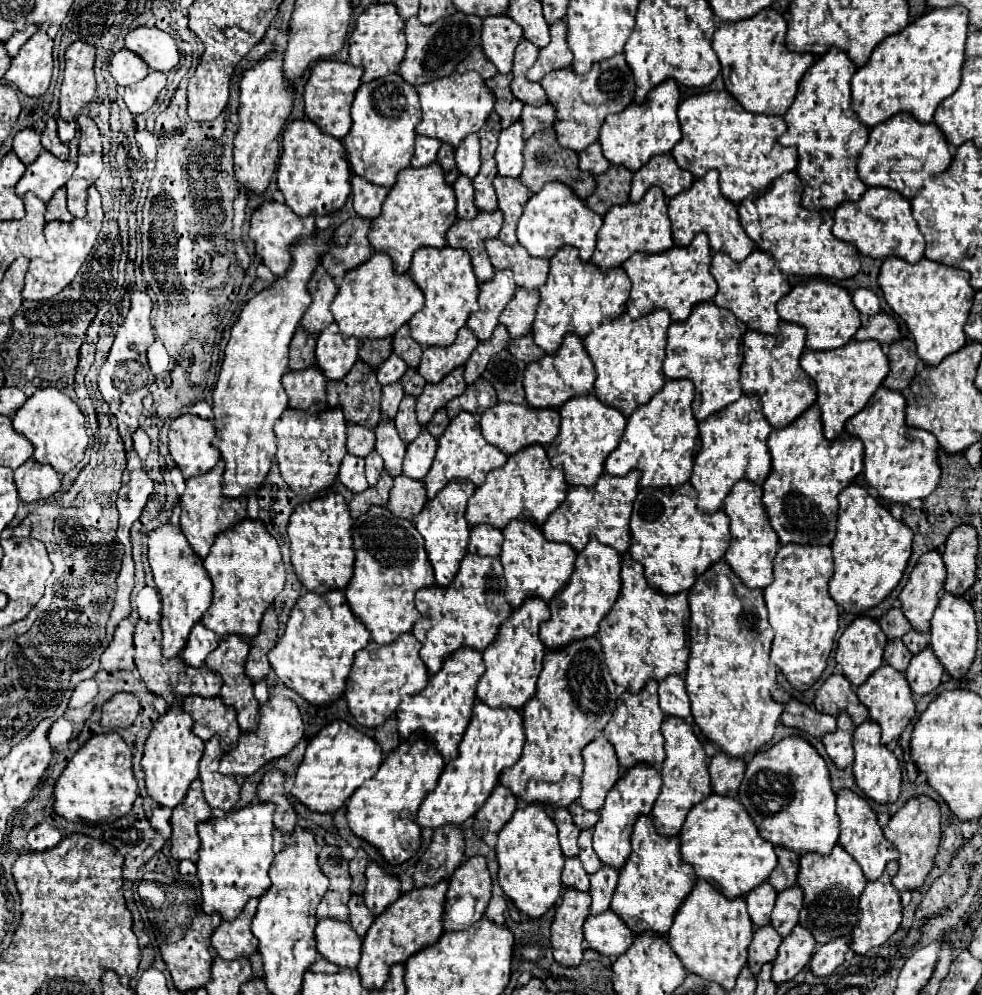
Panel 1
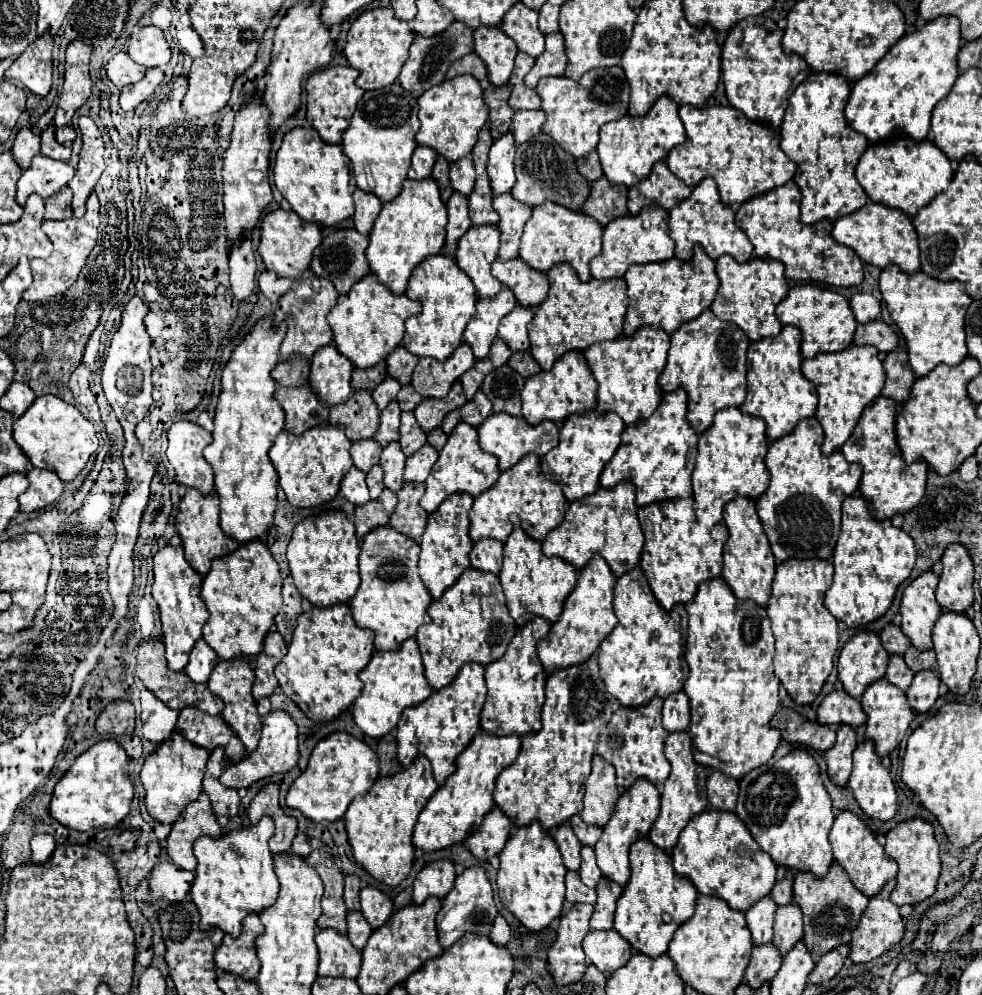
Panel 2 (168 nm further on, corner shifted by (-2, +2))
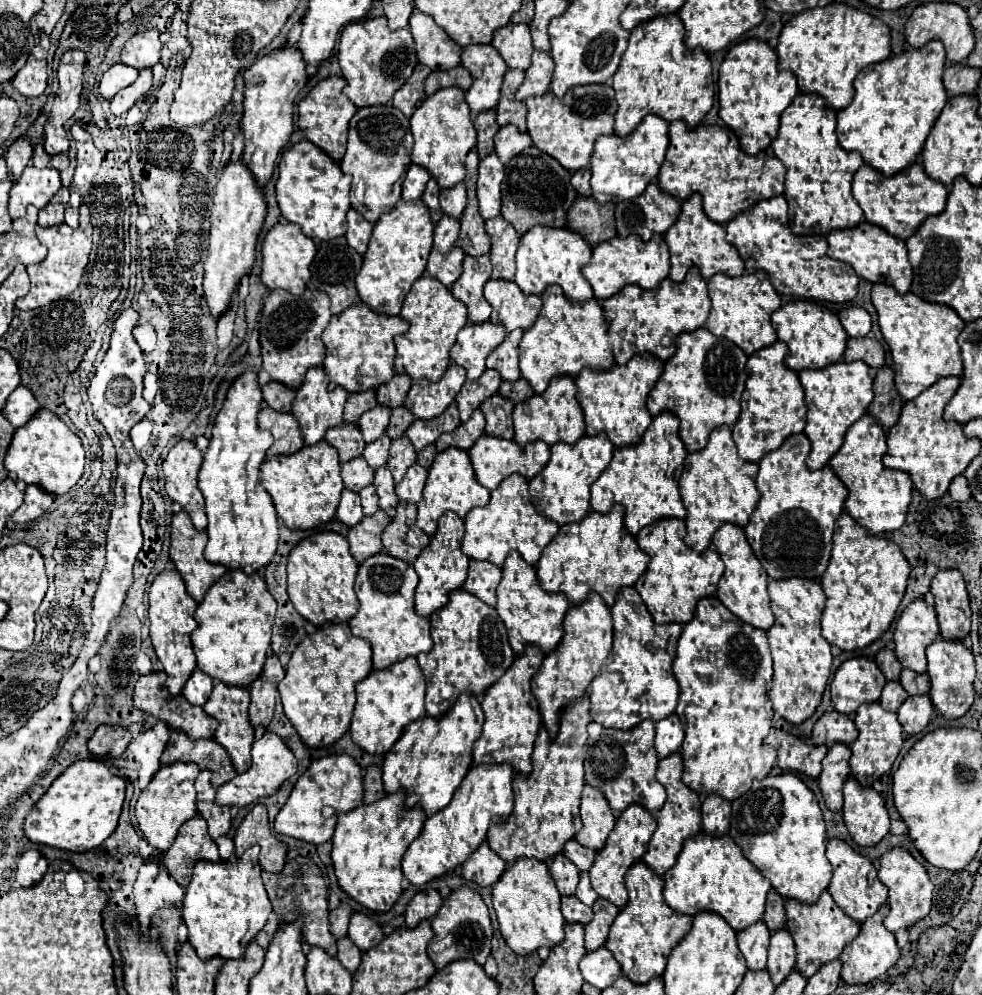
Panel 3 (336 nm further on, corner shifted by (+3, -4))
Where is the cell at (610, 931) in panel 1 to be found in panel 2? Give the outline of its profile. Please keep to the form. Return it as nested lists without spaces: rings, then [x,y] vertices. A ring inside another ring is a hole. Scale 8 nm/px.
[[[615,930],[589,932],[583,940],[583,950],[599,972],[615,972],[631,958],[631,944],[623,940]]]

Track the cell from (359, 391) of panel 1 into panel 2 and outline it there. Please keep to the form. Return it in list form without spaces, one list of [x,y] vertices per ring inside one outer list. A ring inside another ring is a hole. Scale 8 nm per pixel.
[[[353,392],[345,404],[333,406],[329,410],[329,424],[343,426],[351,442],[373,438],[379,428],[379,410],[371,392]]]

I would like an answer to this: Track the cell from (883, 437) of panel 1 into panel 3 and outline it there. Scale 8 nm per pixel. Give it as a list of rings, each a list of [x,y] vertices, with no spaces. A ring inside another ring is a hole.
[[[866,412],[858,422],[854,422],[848,428],[842,448],[828,462],[850,492],[846,498],[846,512],[850,512],[852,518],[870,534],[898,530],[906,520],[906,512],[912,500],[914,486],[910,474],[884,468],[882,464],[884,454],[886,454],[886,430],[882,428],[882,424],[878,424],[876,418],[872,418],[872,414]]]

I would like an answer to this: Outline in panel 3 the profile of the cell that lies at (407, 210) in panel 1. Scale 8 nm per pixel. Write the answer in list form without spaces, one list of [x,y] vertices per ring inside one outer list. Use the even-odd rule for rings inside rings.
[[[404,198],[398,200],[396,208],[374,224],[374,232],[364,254],[362,270],[356,276],[356,290],[364,304],[368,304],[376,312],[384,314],[400,314],[402,302],[410,292],[412,284],[418,276],[426,270],[426,258],[430,254],[434,238],[434,224],[422,200],[406,202]]]

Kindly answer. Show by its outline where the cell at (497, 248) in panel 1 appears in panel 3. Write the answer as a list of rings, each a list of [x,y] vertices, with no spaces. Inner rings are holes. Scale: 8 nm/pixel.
[[[490,278],[484,286],[484,298],[492,304],[492,322],[502,322],[506,330],[530,328],[542,308],[540,296],[526,296],[514,280]]]

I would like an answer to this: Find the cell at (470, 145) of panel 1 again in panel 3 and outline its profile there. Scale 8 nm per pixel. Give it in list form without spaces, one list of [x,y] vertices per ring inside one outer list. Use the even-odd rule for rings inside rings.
[[[458,182],[452,188],[444,188],[440,190],[440,206],[446,214],[460,218],[462,210],[466,208],[466,184]]]

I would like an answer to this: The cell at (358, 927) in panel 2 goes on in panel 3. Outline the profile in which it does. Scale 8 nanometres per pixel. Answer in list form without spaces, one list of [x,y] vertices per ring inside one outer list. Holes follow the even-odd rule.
[[[344,936],[342,940],[338,940],[338,954],[336,956],[350,972],[354,972],[358,968],[358,964],[360,964],[362,952],[360,952],[358,946],[354,946],[354,942],[348,936]]]

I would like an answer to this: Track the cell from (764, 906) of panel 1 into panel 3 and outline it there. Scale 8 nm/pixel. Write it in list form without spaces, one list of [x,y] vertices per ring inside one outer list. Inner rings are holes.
[[[762,920],[738,932],[738,946],[750,970],[762,970],[766,966],[768,942],[770,942],[770,930],[762,924]]]

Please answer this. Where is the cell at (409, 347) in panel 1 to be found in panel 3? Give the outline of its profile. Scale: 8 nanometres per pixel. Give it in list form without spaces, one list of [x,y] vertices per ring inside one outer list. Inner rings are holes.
[[[396,372],[390,382],[386,382],[384,386],[378,386],[378,390],[376,390],[378,402],[380,404],[386,404],[390,408],[402,406],[404,404],[404,398],[406,398],[406,394],[410,390],[410,386],[412,386],[410,376]]]

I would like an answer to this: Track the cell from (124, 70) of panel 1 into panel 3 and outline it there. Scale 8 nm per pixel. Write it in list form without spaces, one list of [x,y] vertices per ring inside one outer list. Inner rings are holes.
[[[118,62],[110,70],[104,72],[104,76],[100,80],[100,94],[104,98],[112,100],[120,90],[124,90],[126,86],[130,86],[136,78],[138,78],[138,70],[134,70],[132,66],[126,66],[122,62]]]

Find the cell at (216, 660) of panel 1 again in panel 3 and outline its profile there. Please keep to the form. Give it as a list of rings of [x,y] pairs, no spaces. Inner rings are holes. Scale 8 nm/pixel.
[[[216,682],[212,688],[210,698],[204,704],[206,714],[214,716],[220,724],[214,732],[214,740],[218,740],[226,752],[232,756],[232,762],[236,766],[236,772],[240,774],[242,770],[250,768],[250,748],[254,742],[254,728],[248,720],[248,704],[250,704],[250,692],[242,686],[230,686],[224,682]]]

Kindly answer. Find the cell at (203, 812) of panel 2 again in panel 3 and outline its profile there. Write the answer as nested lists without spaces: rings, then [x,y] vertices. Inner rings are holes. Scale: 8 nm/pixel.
[[[196,814],[180,826],[174,844],[164,854],[164,866],[166,870],[170,870],[170,876],[186,888],[192,878],[192,868],[198,860],[220,860],[218,846],[210,838],[206,820],[200,814]]]

